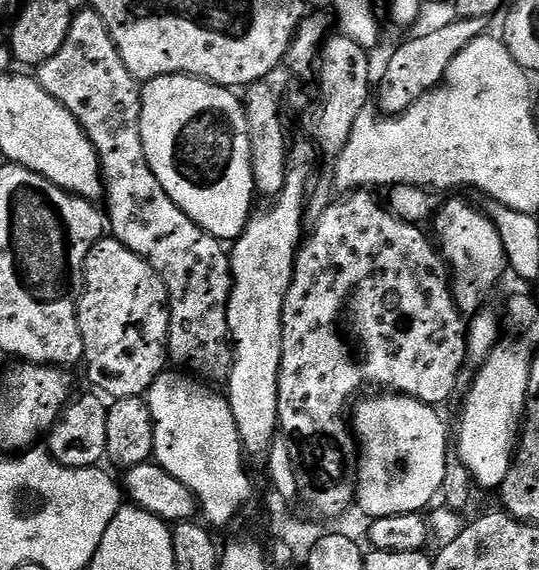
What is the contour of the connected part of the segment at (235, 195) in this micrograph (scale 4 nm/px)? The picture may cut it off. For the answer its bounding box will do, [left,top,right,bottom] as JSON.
[141,74,257,240]

